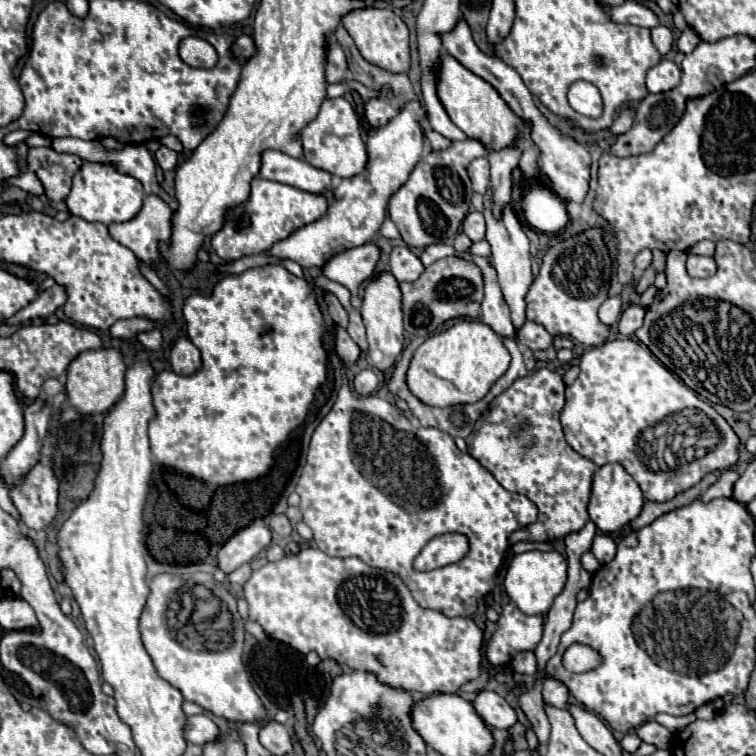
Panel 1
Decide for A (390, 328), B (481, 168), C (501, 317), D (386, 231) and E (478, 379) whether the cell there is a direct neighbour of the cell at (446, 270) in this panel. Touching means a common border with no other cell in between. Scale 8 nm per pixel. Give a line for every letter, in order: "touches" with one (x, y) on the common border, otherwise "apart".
A: touches (402, 308)
B: apart
C: touches (483, 283)
D: apart
E: touches (469, 319)

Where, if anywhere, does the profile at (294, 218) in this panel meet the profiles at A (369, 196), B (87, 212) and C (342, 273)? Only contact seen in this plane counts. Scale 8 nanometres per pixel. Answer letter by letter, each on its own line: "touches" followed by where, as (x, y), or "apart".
A: touches (301, 226)
B: apart
C: apart

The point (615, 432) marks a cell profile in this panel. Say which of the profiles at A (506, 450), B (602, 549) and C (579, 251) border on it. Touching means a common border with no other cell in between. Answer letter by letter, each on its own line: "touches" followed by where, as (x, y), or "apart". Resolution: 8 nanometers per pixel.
A: touches (564, 434)
B: apart
C: touches (595, 346)

